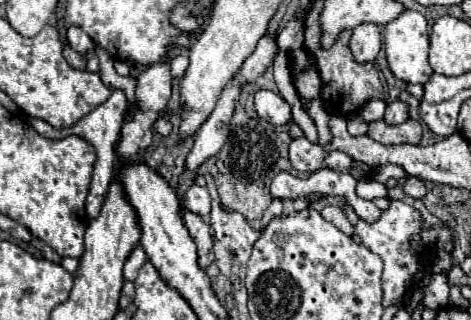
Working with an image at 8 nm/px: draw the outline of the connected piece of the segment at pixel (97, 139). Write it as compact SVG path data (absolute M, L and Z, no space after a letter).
M115 89L111 93L111 97L101 103L97 109L93 109L89 115L85 115L81 121L77 121L73 127L69 129L55 129L51 127L49 123L45 123L43 119L29 119L29 123L35 127L37 133L41 133L43 137L49 137L49 139L63 139L71 133L87 139L95 151L97 151L97 163L95 163L95 169L93 169L93 181L91 181L91 189L89 189L89 197L87 197L87 215L89 219L95 219L99 215L99 209L103 205L103 195L107 193L107 187L113 179L113 167L115 167L115 143L117 143L117 137L119 137L119 129L121 129L121 123L123 123L123 115L127 111L129 103L127 103L127 97L121 89Z

